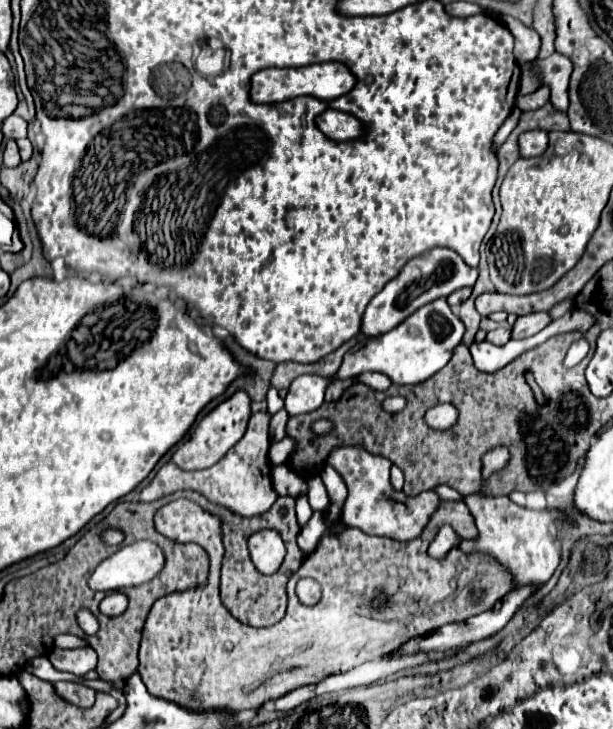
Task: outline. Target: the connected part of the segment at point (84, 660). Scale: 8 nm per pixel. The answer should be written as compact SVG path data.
M92 647L84 649L54 649L52 665L60 671L70 671L78 677L84 677L88 671L96 669L96 651Z

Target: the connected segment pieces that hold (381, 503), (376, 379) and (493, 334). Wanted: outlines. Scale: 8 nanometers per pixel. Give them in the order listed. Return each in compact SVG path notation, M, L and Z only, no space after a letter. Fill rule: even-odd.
M342 447L338 451L332 451L328 465L342 475L348 488L348 496L342 510L342 523L346 527L360 529L366 535L388 537L392 541L408 543L420 537L422 529L442 503L434 489L422 491L416 497L406 497L404 491L396 491L390 483L392 462L380 455L376 457L368 451L360 451L360 447Z
M362 373L358 377L358 381L368 385L374 391L386 391L386 387L390 387L390 379L386 379L386 375L378 375L378 373Z
M500 327L500 329L490 331L490 333L486 335L486 339L488 339L490 343L494 343L494 345L506 345L506 343L510 341L510 331L504 329L504 327Z

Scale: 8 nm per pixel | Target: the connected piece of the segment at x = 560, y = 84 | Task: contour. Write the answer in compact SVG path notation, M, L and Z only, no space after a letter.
M554 53L548 59L536 61L536 65L542 75L542 83L550 85L552 89L550 101L560 111L566 111L568 109L568 79L572 73L572 61L562 53Z

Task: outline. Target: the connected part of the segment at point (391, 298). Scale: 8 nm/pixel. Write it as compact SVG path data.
M446 247L430 249L430 251L422 253L420 257L414 257L412 261L408 261L404 265L404 269L390 283L386 283L386 287L368 303L368 307L362 315L360 331L368 337L388 333L394 327L398 327L408 315L412 315L416 309L420 309L422 305L432 303L440 297L448 297L456 289L472 287L476 283L476 277L478 277L478 269L466 267L466 263L462 263L462 259L454 251L450 251Z

